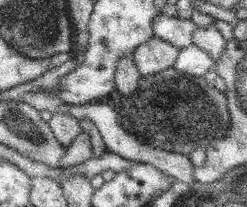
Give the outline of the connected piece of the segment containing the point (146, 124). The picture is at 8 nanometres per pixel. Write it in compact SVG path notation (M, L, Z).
M166 68L139 77L139 90L133 96L115 95L114 110L119 124L128 133L156 149L187 156L194 149L205 150L216 139L224 139L231 126L227 99L212 89L203 76L196 77Z

